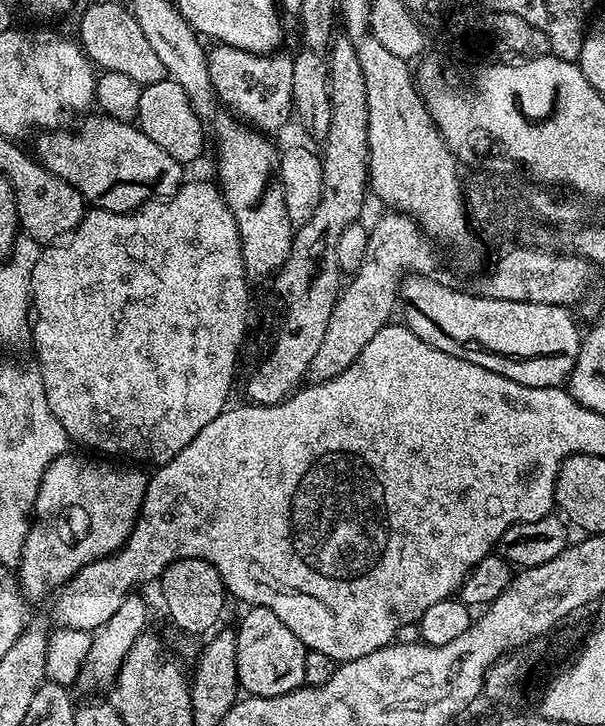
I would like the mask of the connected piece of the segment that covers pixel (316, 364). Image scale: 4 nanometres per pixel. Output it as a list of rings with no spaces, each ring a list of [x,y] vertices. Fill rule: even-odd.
[[[395,210],[384,213],[376,226],[368,230],[362,263],[349,279],[350,284],[347,283],[337,295],[322,346],[318,346],[314,362],[310,362],[308,376],[313,381],[329,380],[342,374],[342,370],[349,368],[354,358],[366,350],[366,342],[391,321],[394,306],[398,304],[400,282],[407,270],[435,273],[436,252],[432,247],[433,241],[422,235],[416,220]]]

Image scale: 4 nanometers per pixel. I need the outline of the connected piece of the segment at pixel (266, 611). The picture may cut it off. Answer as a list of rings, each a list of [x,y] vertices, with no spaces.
[[[269,608],[247,609],[248,613],[235,629],[237,640],[237,678],[239,687],[249,696],[281,696],[305,687],[306,654],[309,649],[296,637],[294,630]]]

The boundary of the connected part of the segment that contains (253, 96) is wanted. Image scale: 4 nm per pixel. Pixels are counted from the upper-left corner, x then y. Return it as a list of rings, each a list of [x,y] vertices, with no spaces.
[[[217,43],[216,48],[207,53],[208,57],[208,73],[210,74],[210,82],[216,96],[221,101],[224,100],[233,108],[231,111],[245,125],[251,126],[253,129],[259,130],[264,134],[273,134],[288,120],[288,115],[293,115],[294,105],[292,103],[292,87],[294,86],[294,59],[291,55],[287,56],[284,50],[277,50],[271,54],[261,54],[258,52],[247,52],[246,50],[238,50],[231,48],[228,44]]]

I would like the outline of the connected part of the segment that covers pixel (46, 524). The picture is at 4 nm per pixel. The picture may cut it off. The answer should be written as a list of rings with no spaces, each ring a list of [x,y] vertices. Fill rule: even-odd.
[[[65,454],[50,462],[38,486],[36,510],[18,561],[20,591],[29,601],[42,599],[51,588],[63,588],[86,565],[119,552],[144,505],[148,489],[145,473],[115,468],[115,463],[100,458],[87,460],[72,455]]]

